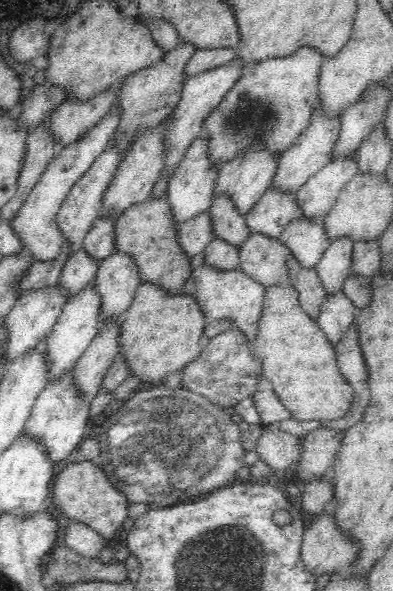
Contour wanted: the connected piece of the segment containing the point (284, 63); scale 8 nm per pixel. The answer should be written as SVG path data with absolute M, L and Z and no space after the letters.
M300 47L290 55L279 58L265 59L252 65L243 67L243 75L236 84L227 91L224 99L210 111L204 123L202 123L201 135L210 138L208 152L218 169L224 164L236 159L241 153L250 151L252 147L258 147L260 142L275 155L282 155L290 144L310 125L313 111L320 105L318 99L319 72L323 55L314 47Z

